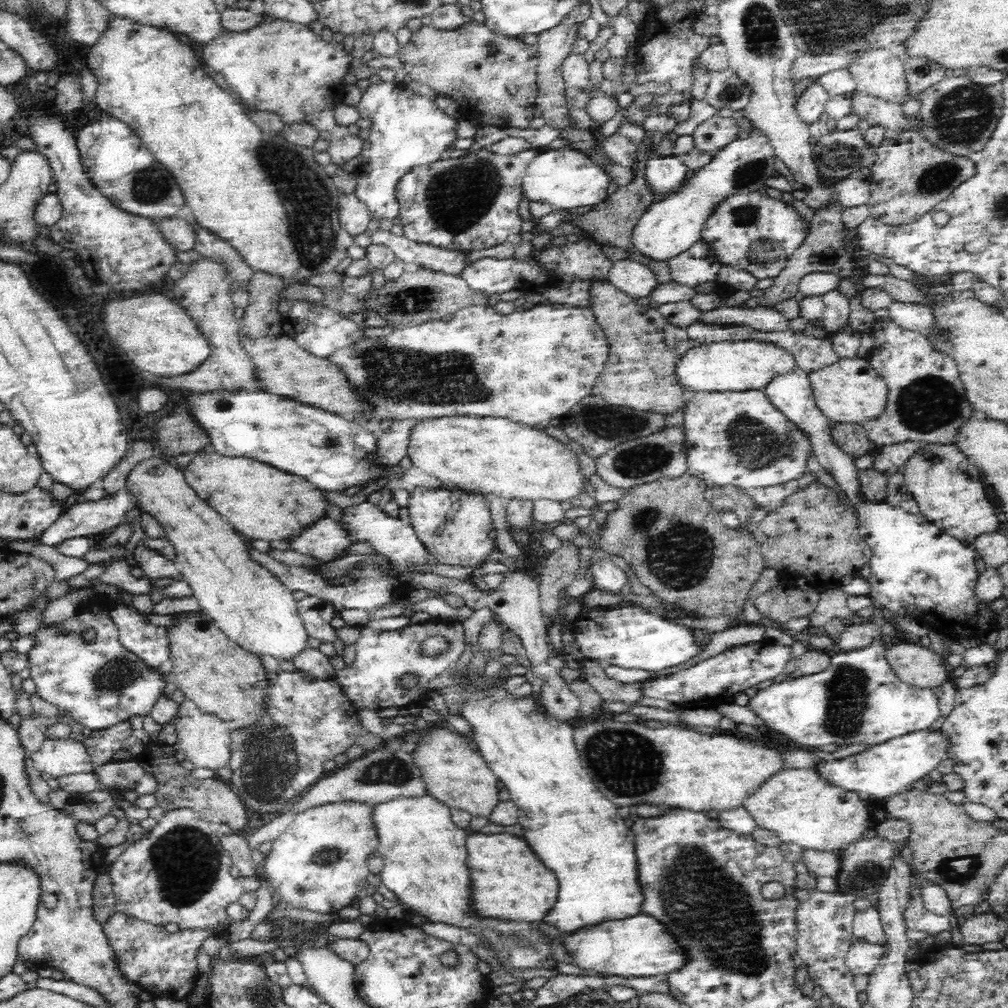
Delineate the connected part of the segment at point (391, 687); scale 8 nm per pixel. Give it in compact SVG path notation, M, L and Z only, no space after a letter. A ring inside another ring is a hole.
M429 620L423 623L406 625L404 628L376 632L367 625L359 628L360 637L355 642L356 652L354 662L346 664L345 668L336 672L342 692L357 710L384 710L384 708L407 707L409 703L427 699L426 685L430 679L448 670L456 662L466 647L464 628L460 622L444 622ZM430 636L444 636L448 642L446 652L436 656L428 656L422 652L422 642ZM411 673L415 676L412 687L402 687L402 678Z

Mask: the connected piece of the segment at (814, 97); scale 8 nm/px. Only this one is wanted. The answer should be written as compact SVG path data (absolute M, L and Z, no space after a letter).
M820 81L807 84L802 94L797 97L795 102L798 117L806 125L820 121L821 115L825 112L825 104L830 94Z

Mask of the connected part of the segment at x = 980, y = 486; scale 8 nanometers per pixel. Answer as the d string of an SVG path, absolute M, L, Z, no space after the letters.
M921 443L901 469L908 493L918 503L924 521L971 545L978 534L1003 529L1000 515L986 496L985 484L974 464L953 444Z

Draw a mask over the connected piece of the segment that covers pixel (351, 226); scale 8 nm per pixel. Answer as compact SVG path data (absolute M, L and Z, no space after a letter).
M355 192L341 193L338 212L341 225L353 237L366 232L371 220L370 211Z

